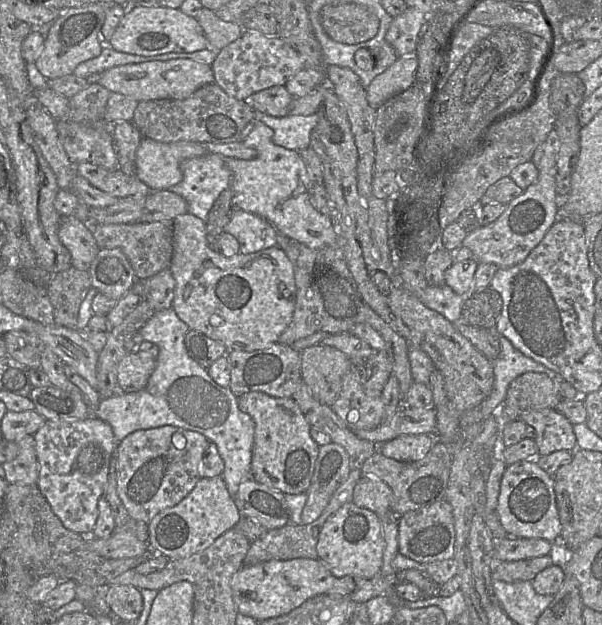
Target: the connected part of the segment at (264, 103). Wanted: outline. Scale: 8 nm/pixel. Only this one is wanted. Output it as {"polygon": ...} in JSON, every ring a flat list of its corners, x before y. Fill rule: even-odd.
{"polygon":[[276,85,252,94,246,101,254,110,273,117,284,117,290,112,293,98,285,85]]}

